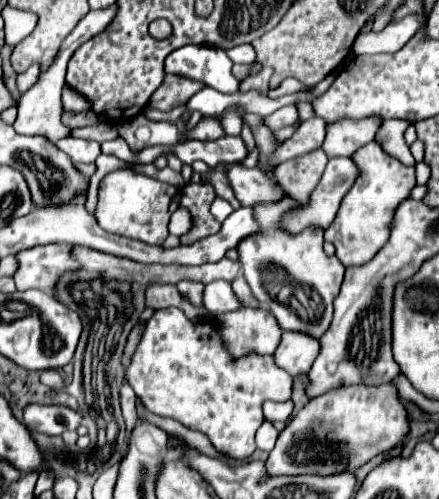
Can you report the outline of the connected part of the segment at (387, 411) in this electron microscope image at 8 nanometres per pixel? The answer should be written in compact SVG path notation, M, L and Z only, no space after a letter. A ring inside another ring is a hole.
M383 383L379 387L369 387L369 385L353 385L353 387L335 387L315 399L311 399L299 413L295 413L285 429L279 433L279 439L275 443L275 449L271 451L267 459L267 473L269 475L335 475L341 471L357 471L361 465L365 465L369 459L373 459L379 453L385 453L399 445L407 433L409 433L409 415L407 409L403 407L397 387L393 383ZM289 449L293 451L305 451L309 455L307 461L297 463L295 455L291 457Z

